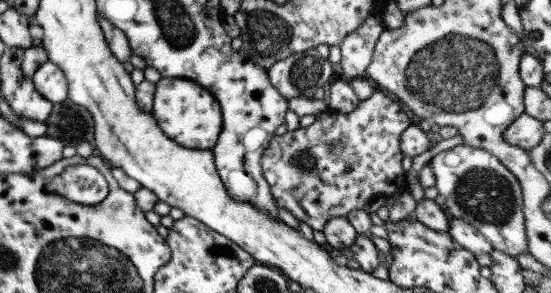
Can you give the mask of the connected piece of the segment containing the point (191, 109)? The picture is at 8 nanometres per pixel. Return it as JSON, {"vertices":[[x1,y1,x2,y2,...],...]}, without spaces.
{"vertices":[[161,78,155,84,151,113,168,139,191,149,212,150,223,130,223,113,219,101,213,93,191,80]]}

